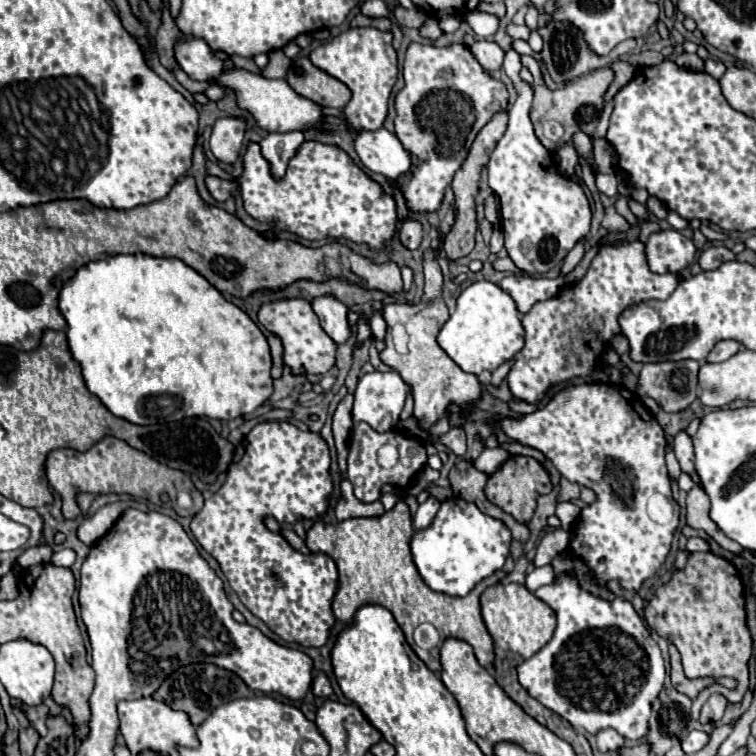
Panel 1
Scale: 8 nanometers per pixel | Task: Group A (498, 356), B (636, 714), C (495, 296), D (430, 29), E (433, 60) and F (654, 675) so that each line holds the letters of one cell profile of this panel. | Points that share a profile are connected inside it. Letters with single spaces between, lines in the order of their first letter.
A C
B F
D
E

